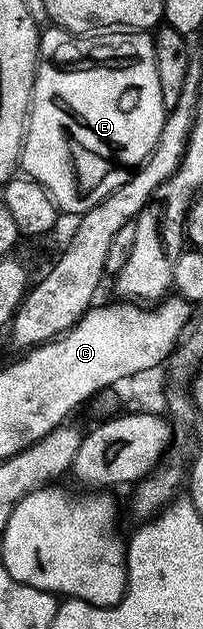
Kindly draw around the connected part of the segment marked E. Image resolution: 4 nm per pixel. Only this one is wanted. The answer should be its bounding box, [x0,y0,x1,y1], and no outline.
[21,28,169,216]

